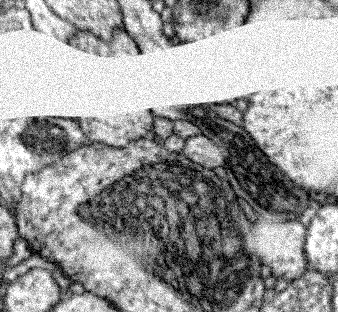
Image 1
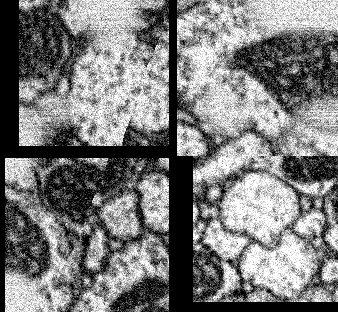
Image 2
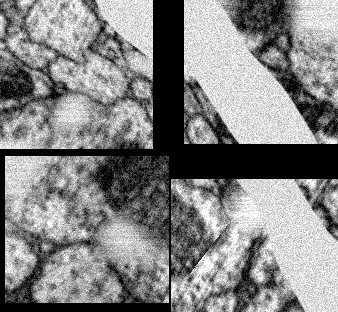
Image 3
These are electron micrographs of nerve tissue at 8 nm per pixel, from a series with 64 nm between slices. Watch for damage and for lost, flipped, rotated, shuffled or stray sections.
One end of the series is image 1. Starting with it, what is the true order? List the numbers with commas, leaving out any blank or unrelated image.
1, 2, 3

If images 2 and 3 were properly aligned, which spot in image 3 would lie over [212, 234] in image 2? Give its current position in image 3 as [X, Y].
[18, 45]

